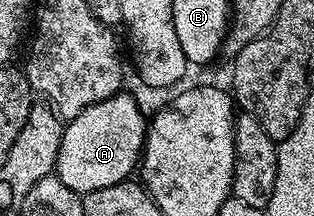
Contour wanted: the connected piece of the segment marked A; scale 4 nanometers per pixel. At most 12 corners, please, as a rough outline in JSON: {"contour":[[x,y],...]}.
{"contour":[[134,96],[67,120],[54,174],[81,197],[123,183],[144,149]]}

